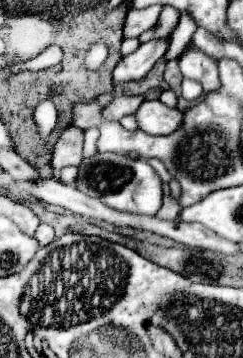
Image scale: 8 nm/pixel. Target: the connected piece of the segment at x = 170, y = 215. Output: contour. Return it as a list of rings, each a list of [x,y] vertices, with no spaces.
[[[167,194],[167,196],[163,198],[163,206],[161,206],[161,210],[157,212],[157,216],[163,218],[163,220],[175,220],[175,218],[179,218],[179,214],[181,214],[181,206]]]

